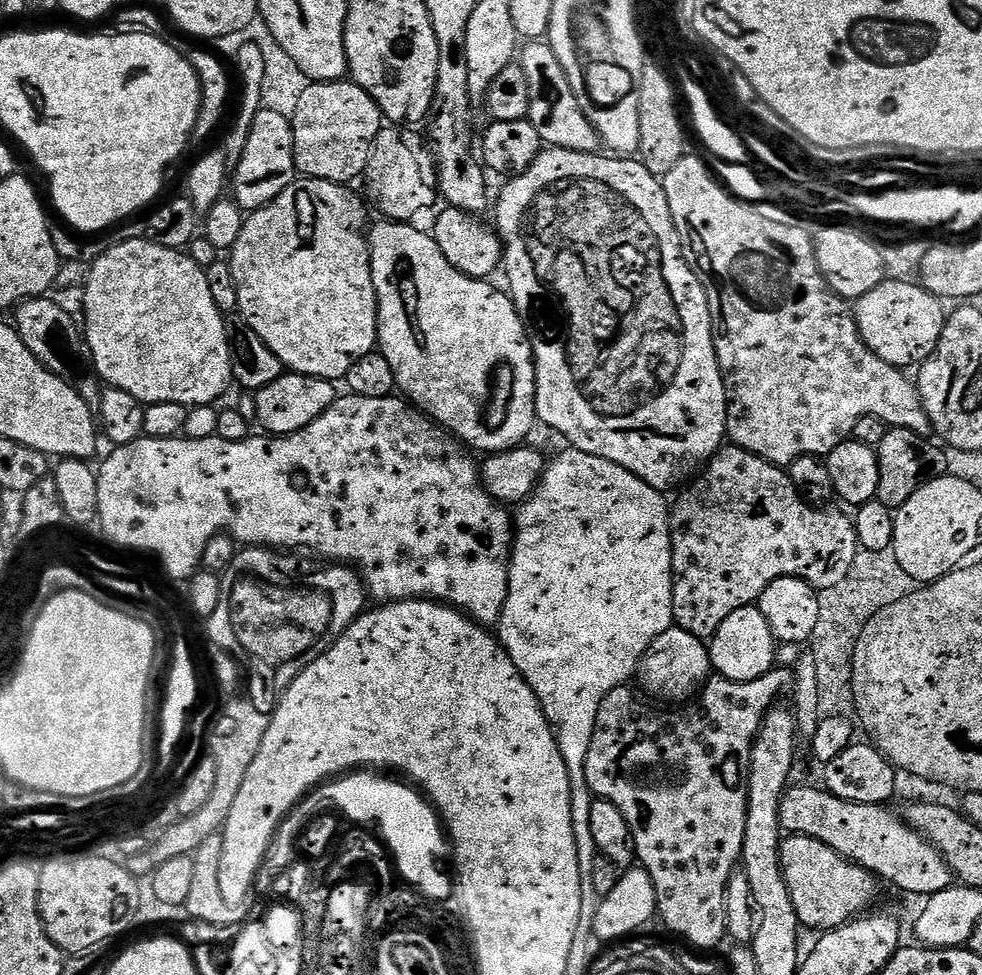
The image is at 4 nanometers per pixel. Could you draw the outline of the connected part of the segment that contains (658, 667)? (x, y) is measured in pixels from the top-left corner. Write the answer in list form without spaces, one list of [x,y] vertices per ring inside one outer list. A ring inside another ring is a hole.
[[[673,626],[658,634],[658,638],[654,638],[654,642],[650,642],[650,646],[642,654],[638,681],[650,695],[657,696],[660,700],[687,701],[709,679],[712,671],[708,644],[701,637]]]

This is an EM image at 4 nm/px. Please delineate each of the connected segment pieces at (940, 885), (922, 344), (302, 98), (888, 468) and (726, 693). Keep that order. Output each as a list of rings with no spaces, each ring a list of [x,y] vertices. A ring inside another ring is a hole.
[[[789,787],[780,799],[780,827],[793,836],[809,836],[834,850],[845,860],[871,872],[904,892],[927,898],[953,887],[954,877],[939,852],[880,804],[852,804],[823,787]]]
[[[883,279],[869,293],[855,299],[854,317],[856,329],[870,351],[890,366],[909,370],[923,364],[938,346],[938,338],[944,329],[946,308],[919,282]]]
[[[348,78],[309,83],[296,97],[290,119],[294,162],[301,177],[345,186],[363,177],[372,143],[382,129],[382,117],[380,107],[362,86]]]
[[[889,427],[884,433],[882,442],[875,445],[878,458],[878,490],[876,499],[893,510],[901,508],[923,484],[937,480],[939,476],[949,475],[949,453],[939,443],[931,444],[928,436],[919,436],[905,428]]]
[[[781,666],[773,667],[771,672],[767,672],[762,678],[754,678],[750,682],[734,682],[733,680],[725,680],[723,678],[712,678],[707,681],[699,689],[698,695],[689,703],[687,706],[689,708],[684,708],[681,712],[655,712],[652,708],[647,708],[634,693],[631,692],[631,687],[621,686],[616,688],[610,694],[606,694],[606,698],[602,702],[602,706],[598,710],[596,715],[596,725],[592,731],[592,741],[588,747],[588,753],[586,754],[586,762],[584,763],[584,777],[588,783],[589,790],[592,793],[593,797],[599,798],[601,800],[609,800],[614,806],[618,806],[618,810],[622,810],[622,818],[626,818],[626,826],[630,830],[632,835],[632,846],[634,849],[635,859],[638,861],[639,867],[643,868],[647,872],[650,882],[654,886],[654,894],[656,895],[656,911],[658,913],[658,920],[661,920],[670,931],[673,932],[676,936],[681,936],[688,944],[693,944],[696,948],[712,948],[716,943],[721,939],[722,941],[726,936],[726,925],[724,923],[724,894],[728,891],[728,879],[732,876],[734,869],[741,863],[741,856],[743,854],[743,831],[746,830],[746,816],[747,816],[747,806],[746,801],[746,792],[742,787],[742,758],[747,757],[748,753],[751,750],[752,740],[756,736],[756,732],[760,728],[760,724],[763,722],[764,716],[770,711],[774,705],[777,703],[776,696],[780,696],[784,691],[786,693],[789,691],[790,685],[793,683],[793,673],[789,671],[788,668],[780,668]]]

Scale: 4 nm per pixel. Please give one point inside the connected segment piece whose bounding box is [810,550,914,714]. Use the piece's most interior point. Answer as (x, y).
(874, 581)

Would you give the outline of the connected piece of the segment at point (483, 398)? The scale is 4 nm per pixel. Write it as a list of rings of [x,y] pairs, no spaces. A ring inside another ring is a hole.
[[[381,219],[379,221],[380,224],[373,223],[371,225],[370,231],[366,236],[366,243],[368,245],[368,251],[370,253],[370,259],[372,262],[372,281],[374,282],[374,290],[376,291],[376,338],[378,341],[378,351],[380,351],[383,356],[386,358],[386,362],[390,362],[390,370],[394,370],[394,378],[396,379],[396,387],[399,389],[401,393],[415,407],[419,408],[421,412],[424,413],[425,416],[428,417],[429,420],[435,420],[437,424],[440,425],[441,428],[447,430],[461,445],[467,446],[469,449],[477,448],[480,451],[480,454],[491,454],[494,452],[504,452],[508,448],[515,448],[517,446],[523,445],[525,443],[524,440],[528,436],[528,431],[531,430],[532,424],[535,425],[537,423],[536,418],[536,363],[532,360],[532,344],[528,341],[528,331],[524,328],[524,323],[520,321],[520,315],[518,314],[518,310],[514,306],[514,302],[512,301],[511,295],[507,291],[501,290],[499,292],[498,289],[495,288],[494,285],[488,284],[487,279],[477,278],[474,276],[467,276],[466,274],[462,274],[455,268],[454,266],[450,266],[450,262],[446,262],[446,254],[442,254],[442,250],[439,246],[437,246],[435,239],[429,234],[419,233],[418,230],[414,228],[409,222],[393,222],[389,219]]]

